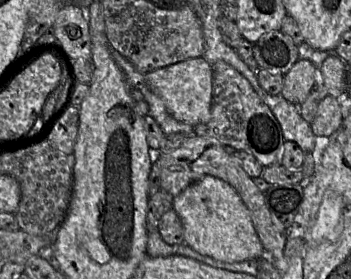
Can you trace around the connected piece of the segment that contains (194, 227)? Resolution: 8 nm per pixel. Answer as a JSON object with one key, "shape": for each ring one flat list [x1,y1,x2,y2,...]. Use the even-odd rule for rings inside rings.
{"shape":[[204,176,174,197,172,210,181,220,184,244,201,255,227,263,262,257,262,244,250,213,236,190,227,182]]}

